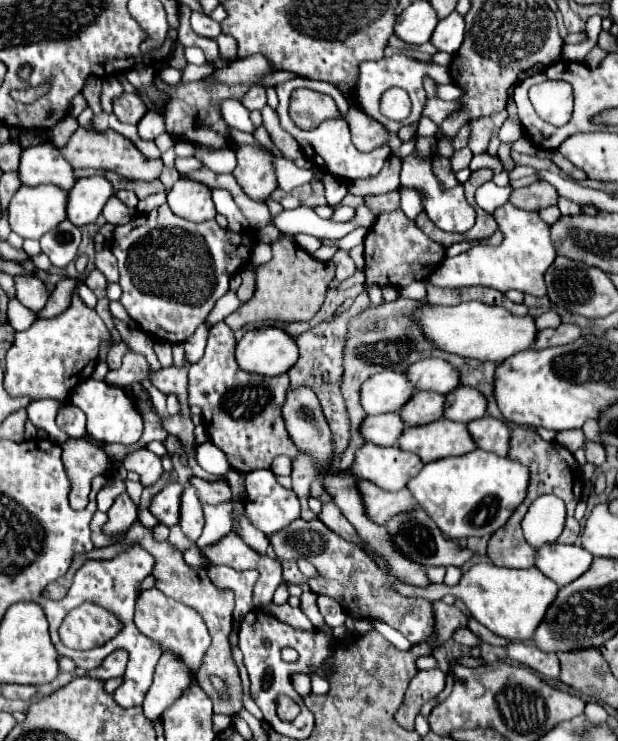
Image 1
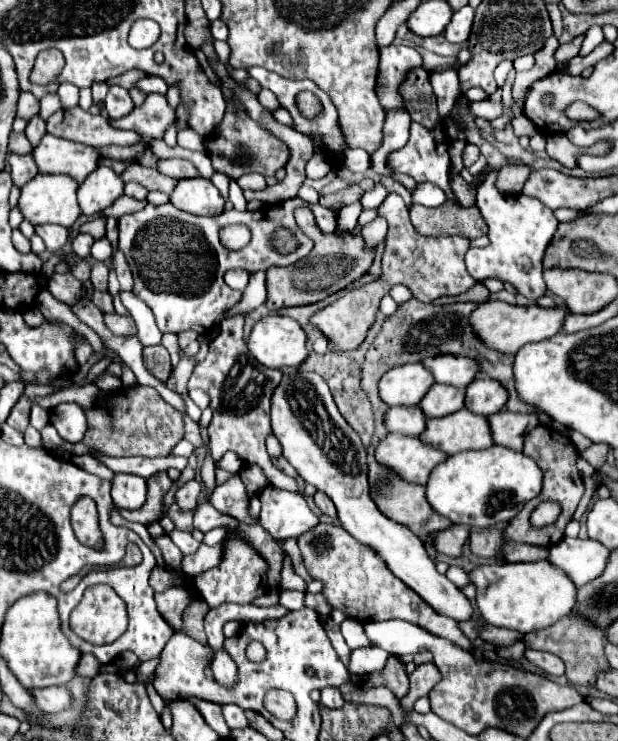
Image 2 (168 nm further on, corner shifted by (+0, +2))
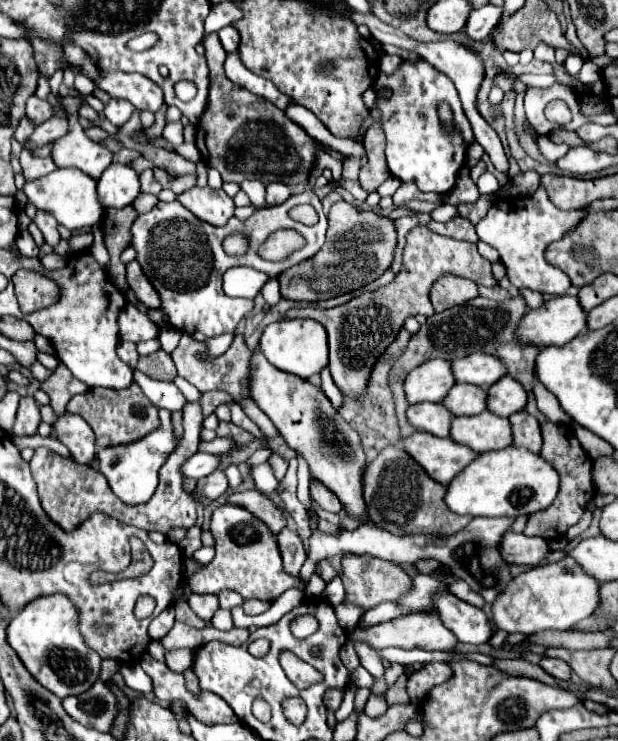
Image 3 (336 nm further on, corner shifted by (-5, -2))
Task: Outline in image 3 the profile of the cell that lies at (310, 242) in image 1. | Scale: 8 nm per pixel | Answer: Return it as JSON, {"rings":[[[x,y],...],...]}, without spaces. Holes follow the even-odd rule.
{"rings":[[[305,190],[301,194],[291,196],[279,206],[261,208],[253,212],[245,222],[239,222],[235,216],[225,226],[211,226],[197,216],[193,216],[187,208],[183,208],[177,200],[175,202],[159,202],[151,212],[141,214],[135,218],[131,226],[131,246],[137,252],[137,262],[143,268],[143,274],[149,278],[153,288],[159,292],[161,310],[167,314],[169,324],[179,328],[185,334],[203,332],[205,336],[219,336],[223,332],[235,332],[241,318],[245,318],[253,310],[253,300],[247,298],[229,298],[221,288],[221,276],[231,266],[251,266],[259,270],[267,270],[269,278],[277,278],[283,270],[315,256],[327,232],[327,216],[321,210],[321,200],[313,190]],[[297,204],[311,204],[319,206],[319,222],[315,226],[305,226],[289,218],[289,210]],[[279,228],[293,228],[307,238],[307,246],[301,252],[295,252],[287,258],[287,262],[267,262],[263,260],[257,250],[265,242],[265,238],[279,230]],[[235,230],[247,232],[251,238],[249,252],[245,256],[227,256],[223,252],[223,238]]]}

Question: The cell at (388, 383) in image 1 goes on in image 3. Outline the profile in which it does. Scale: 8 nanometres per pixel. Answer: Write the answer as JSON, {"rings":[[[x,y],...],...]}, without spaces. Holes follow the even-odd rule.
{"rings":[[[431,360],[413,368],[403,384],[405,398],[409,404],[419,402],[441,402],[449,388],[455,384],[451,366],[447,360]]]}

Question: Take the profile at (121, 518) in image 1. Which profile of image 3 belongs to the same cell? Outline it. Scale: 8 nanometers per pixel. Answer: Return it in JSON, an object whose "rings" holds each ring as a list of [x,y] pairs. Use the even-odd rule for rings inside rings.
{"rings":[[[159,410],[159,418],[161,418],[161,428],[147,434],[143,440],[139,440],[135,444],[125,444],[125,446],[103,448],[103,450],[97,452],[99,472],[107,478],[111,490],[129,506],[143,504],[153,496],[153,492],[157,488],[157,482],[159,482],[157,472],[165,464],[167,456],[175,450],[173,428],[171,428],[171,412],[169,410]]]}

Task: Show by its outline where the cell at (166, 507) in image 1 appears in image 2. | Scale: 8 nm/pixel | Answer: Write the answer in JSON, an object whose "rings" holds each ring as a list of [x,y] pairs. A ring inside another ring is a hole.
{"rings":[[[190,480],[176,492],[176,502],[180,504],[182,510],[192,510],[198,504],[200,492],[202,492],[202,484],[198,480]]]}

